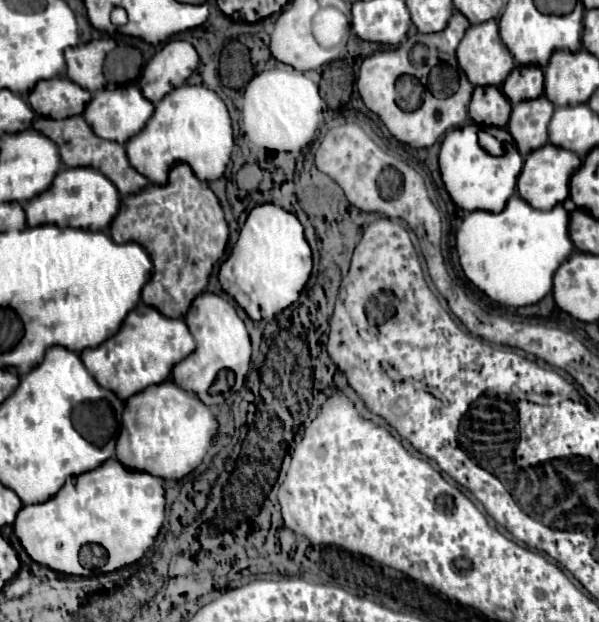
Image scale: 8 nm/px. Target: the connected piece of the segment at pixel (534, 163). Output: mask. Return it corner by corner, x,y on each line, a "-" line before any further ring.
546,143
544,147
532,151
528,159
524,161
520,179
518,179
518,191
524,201
528,201
536,209
552,209
556,203
562,203
568,199
568,183
570,177
578,171
580,157
568,149
556,147
552,143

